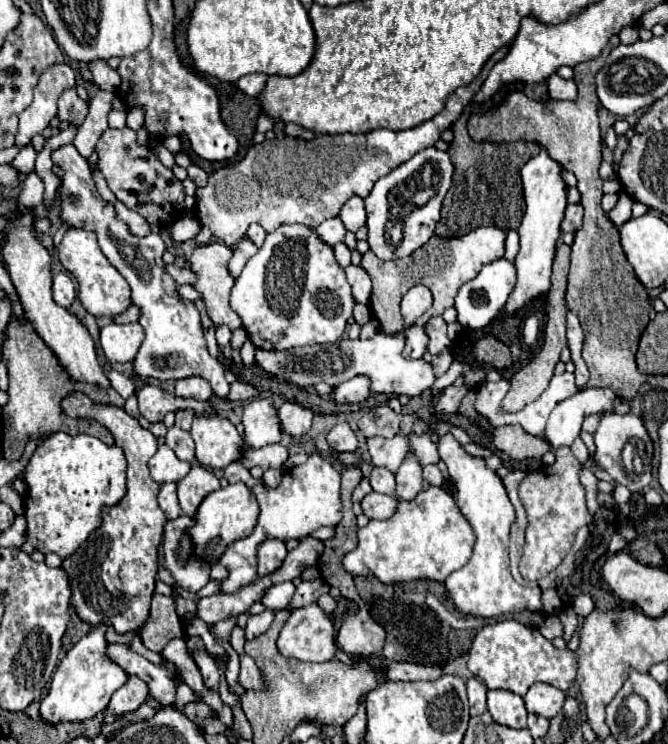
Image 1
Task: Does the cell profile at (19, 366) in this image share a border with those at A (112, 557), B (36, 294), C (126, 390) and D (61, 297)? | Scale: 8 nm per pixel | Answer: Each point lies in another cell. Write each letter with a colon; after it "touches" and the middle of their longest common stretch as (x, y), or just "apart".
A: touches (87, 417)
B: touches (58, 359)
C: touches (117, 392)
D: apart

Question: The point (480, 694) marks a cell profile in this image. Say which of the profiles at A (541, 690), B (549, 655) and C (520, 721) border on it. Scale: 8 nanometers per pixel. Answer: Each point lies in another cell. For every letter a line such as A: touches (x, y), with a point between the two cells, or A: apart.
A: apart
B: touches (482, 681)
C: touches (486, 699)

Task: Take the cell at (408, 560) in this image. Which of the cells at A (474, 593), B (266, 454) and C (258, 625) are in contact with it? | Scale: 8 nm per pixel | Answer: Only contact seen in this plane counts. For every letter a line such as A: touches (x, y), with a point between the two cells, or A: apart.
A: touches (473, 535)
B: apart
C: apart

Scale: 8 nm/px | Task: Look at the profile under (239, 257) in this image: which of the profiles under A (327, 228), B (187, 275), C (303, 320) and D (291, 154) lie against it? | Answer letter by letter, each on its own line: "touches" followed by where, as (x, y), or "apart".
A: apart
B: apart
C: touches (246, 263)
D: touches (238, 241)

